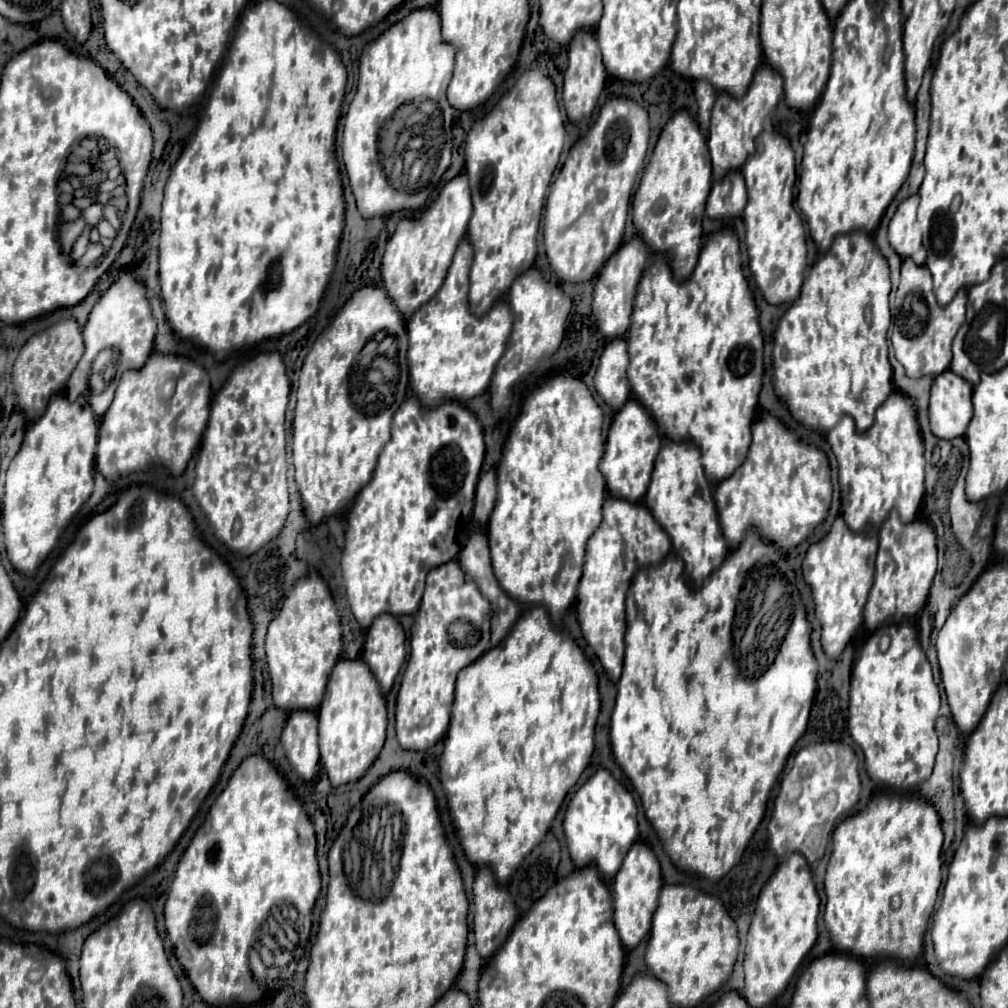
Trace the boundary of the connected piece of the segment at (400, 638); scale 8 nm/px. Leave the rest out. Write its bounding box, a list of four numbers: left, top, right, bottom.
[363,613,405,693]

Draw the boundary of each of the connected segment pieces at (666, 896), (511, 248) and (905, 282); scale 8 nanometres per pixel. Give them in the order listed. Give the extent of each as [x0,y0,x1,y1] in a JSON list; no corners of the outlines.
[[645,885,739,1007],[465,67,565,315],[893,257,967,379]]

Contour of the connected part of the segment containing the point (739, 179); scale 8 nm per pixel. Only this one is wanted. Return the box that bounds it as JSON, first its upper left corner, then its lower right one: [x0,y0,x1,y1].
[705,171,747,219]

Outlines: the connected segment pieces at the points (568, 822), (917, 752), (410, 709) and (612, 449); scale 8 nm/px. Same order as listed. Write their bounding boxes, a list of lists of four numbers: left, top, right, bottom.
[[563,769,637,877],[849,619,939,789],[397,561,489,751],[599,397,661,503]]

